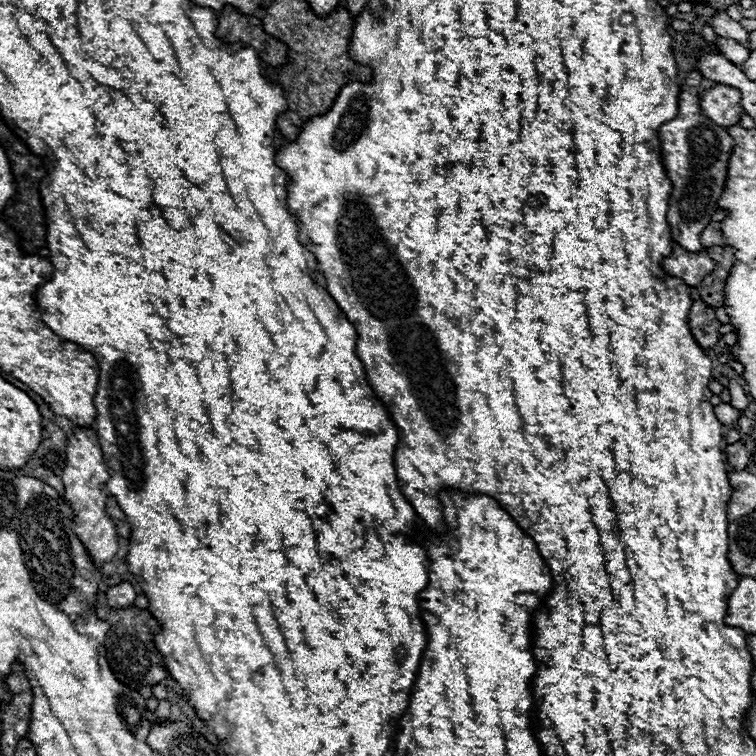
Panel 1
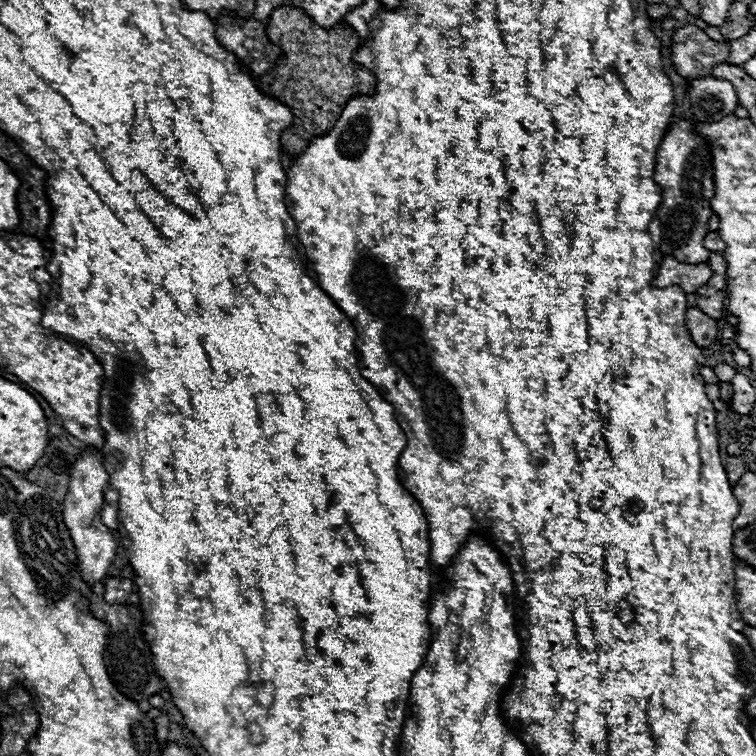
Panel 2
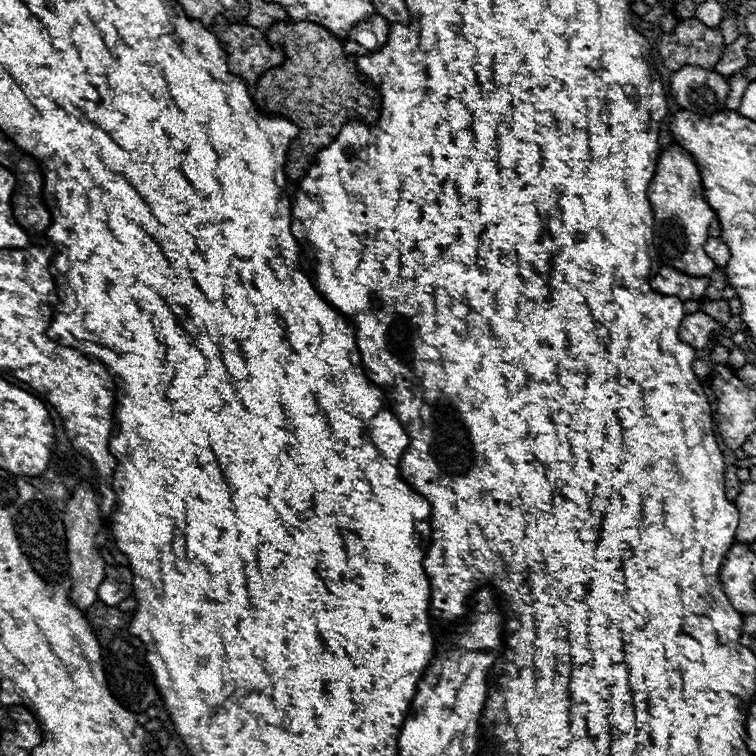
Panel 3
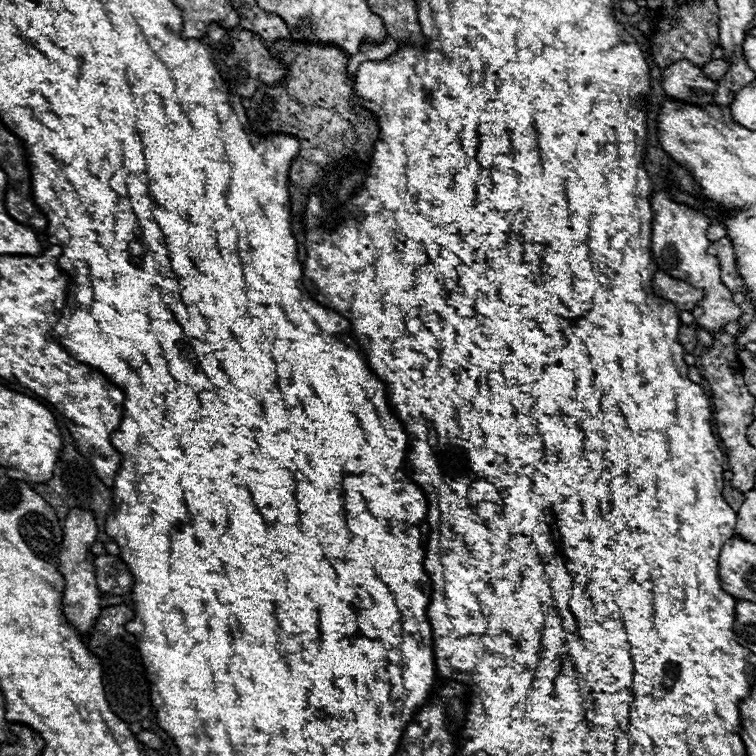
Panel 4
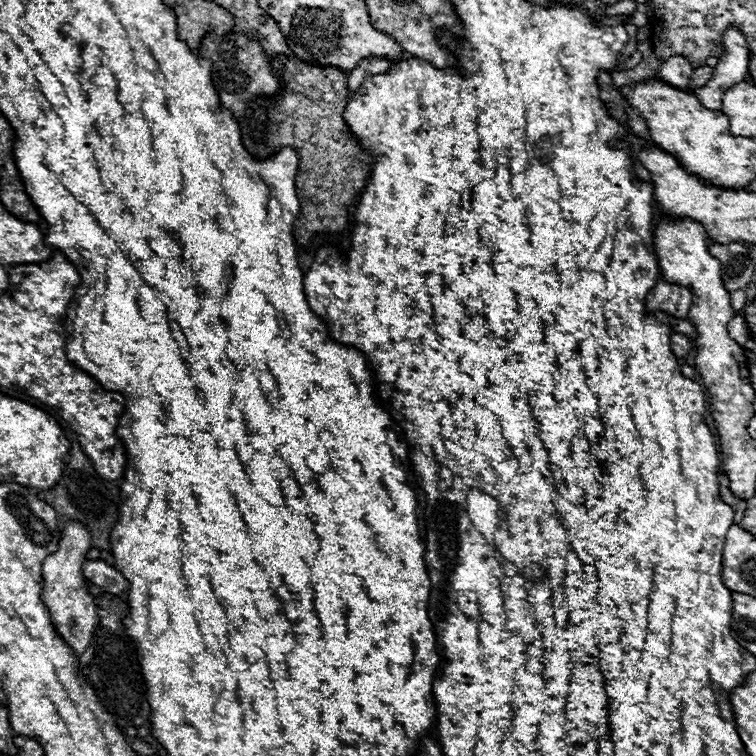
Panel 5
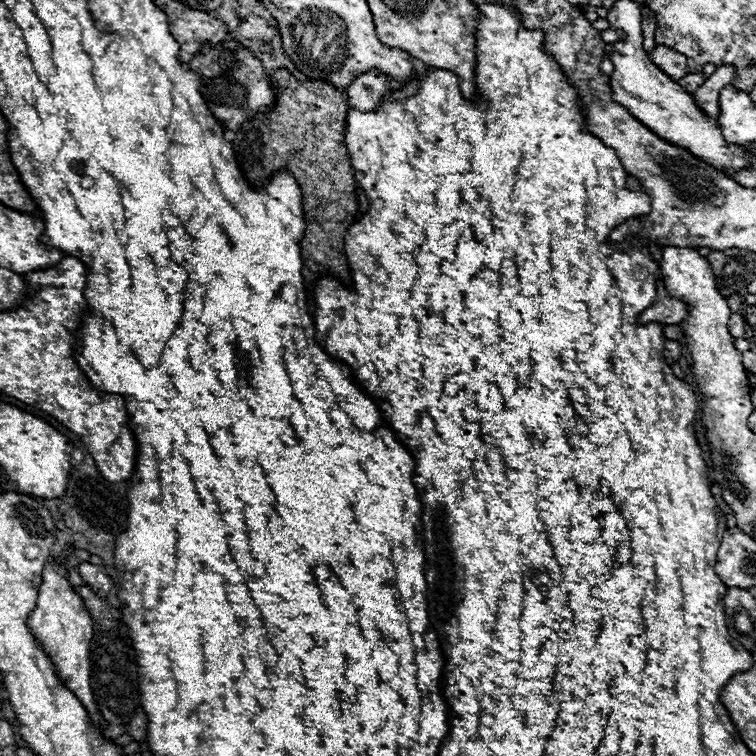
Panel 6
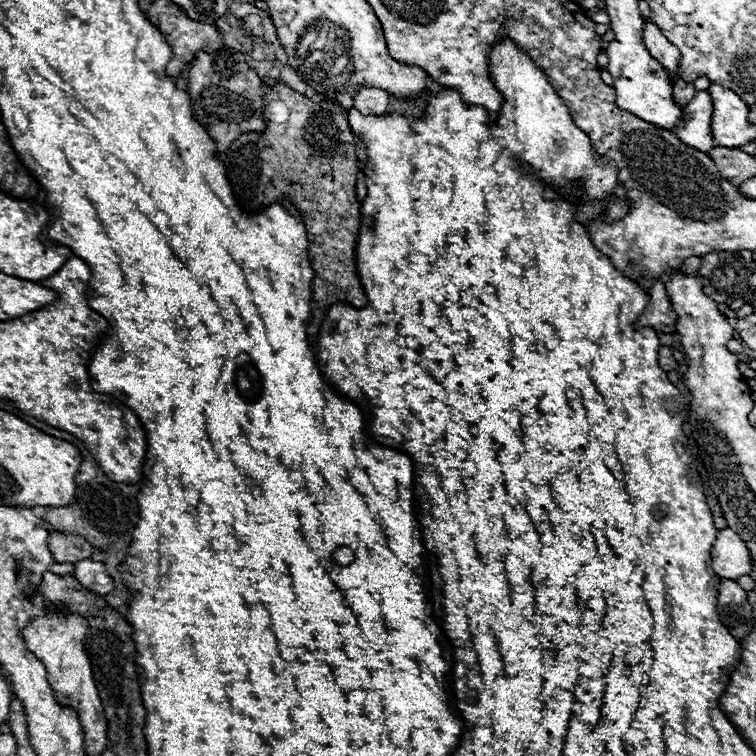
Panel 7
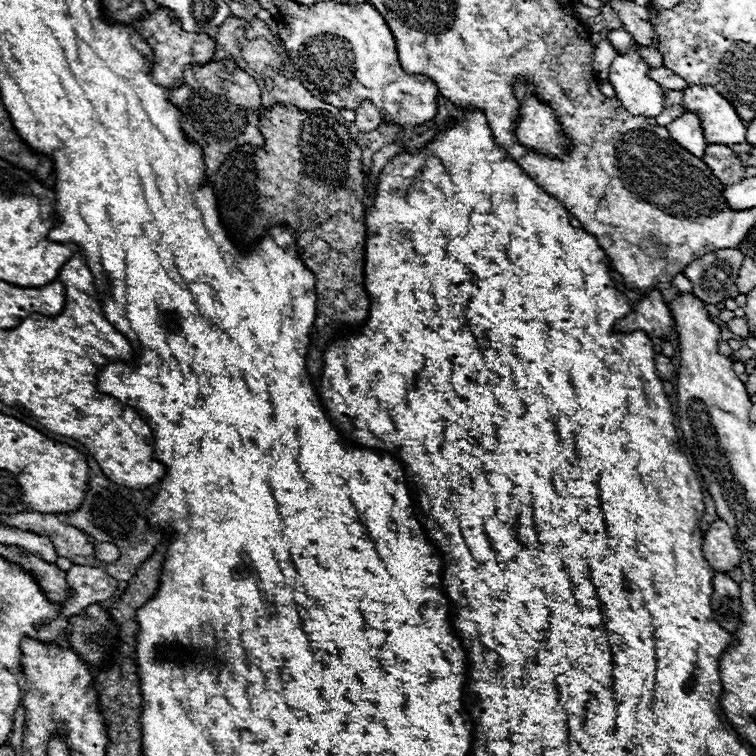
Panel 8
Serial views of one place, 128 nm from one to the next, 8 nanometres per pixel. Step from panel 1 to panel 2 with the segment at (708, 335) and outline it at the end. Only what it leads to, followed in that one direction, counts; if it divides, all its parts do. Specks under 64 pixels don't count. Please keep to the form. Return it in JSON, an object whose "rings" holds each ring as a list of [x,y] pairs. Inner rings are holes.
{"rings":[[[688,308],[686,312],[686,330],[690,332],[696,346],[706,348],[718,338],[718,324],[706,316],[700,308]]]}

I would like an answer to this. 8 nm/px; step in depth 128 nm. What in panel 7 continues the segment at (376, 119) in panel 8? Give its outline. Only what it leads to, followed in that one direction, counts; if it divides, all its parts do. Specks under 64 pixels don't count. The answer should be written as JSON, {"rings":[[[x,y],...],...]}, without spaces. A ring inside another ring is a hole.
{"rings":[[[360,88],[354,96],[354,108],[358,112],[362,112],[364,116],[382,116],[388,112],[388,104],[390,104],[390,94],[386,90],[380,88]]]}

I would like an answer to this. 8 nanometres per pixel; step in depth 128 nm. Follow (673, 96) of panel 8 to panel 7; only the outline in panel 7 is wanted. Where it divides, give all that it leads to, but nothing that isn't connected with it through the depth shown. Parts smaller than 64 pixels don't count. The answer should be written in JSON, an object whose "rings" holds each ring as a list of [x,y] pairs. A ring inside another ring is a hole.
{"rings":[[[676,80],[674,82],[674,100],[680,102],[682,106],[686,106],[696,94],[696,88],[692,82],[686,82],[686,80]]]}

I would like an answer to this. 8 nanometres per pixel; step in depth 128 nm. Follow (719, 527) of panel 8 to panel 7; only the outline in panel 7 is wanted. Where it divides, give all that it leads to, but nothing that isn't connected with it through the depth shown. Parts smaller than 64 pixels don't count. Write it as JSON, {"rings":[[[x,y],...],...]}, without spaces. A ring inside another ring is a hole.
{"rings":[[[718,530],[716,536],[716,544],[712,546],[712,568],[716,570],[716,574],[720,578],[728,578],[728,580],[736,580],[740,576],[748,576],[752,572],[752,556],[748,546],[744,544],[744,540],[740,540],[740,536],[734,530]]]}

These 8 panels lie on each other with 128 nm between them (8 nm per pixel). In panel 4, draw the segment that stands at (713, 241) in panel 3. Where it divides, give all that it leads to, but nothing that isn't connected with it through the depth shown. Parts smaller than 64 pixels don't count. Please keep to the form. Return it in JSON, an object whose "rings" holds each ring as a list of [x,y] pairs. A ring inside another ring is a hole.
{"rings":[[[720,238],[720,240],[712,242],[706,252],[712,254],[714,258],[718,258],[720,268],[722,268],[722,282],[730,288],[730,272],[736,274],[736,254],[734,254],[734,248],[732,248],[730,240]]]}

